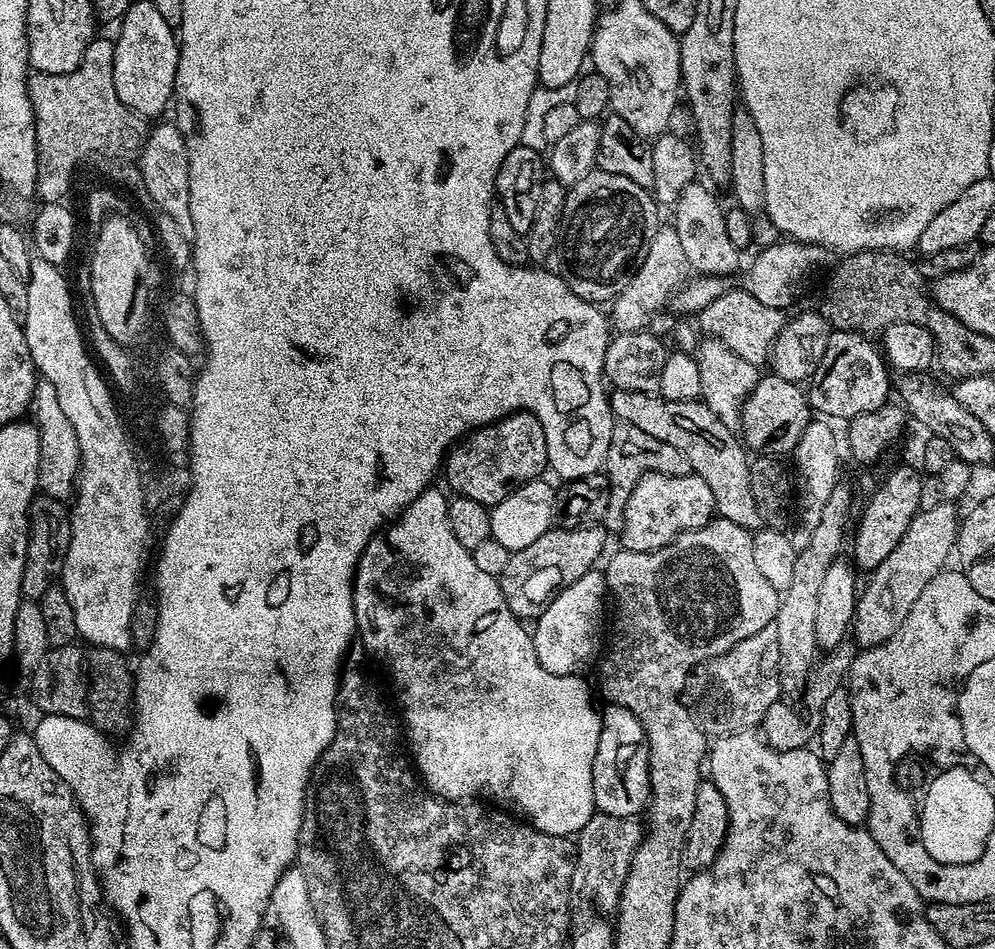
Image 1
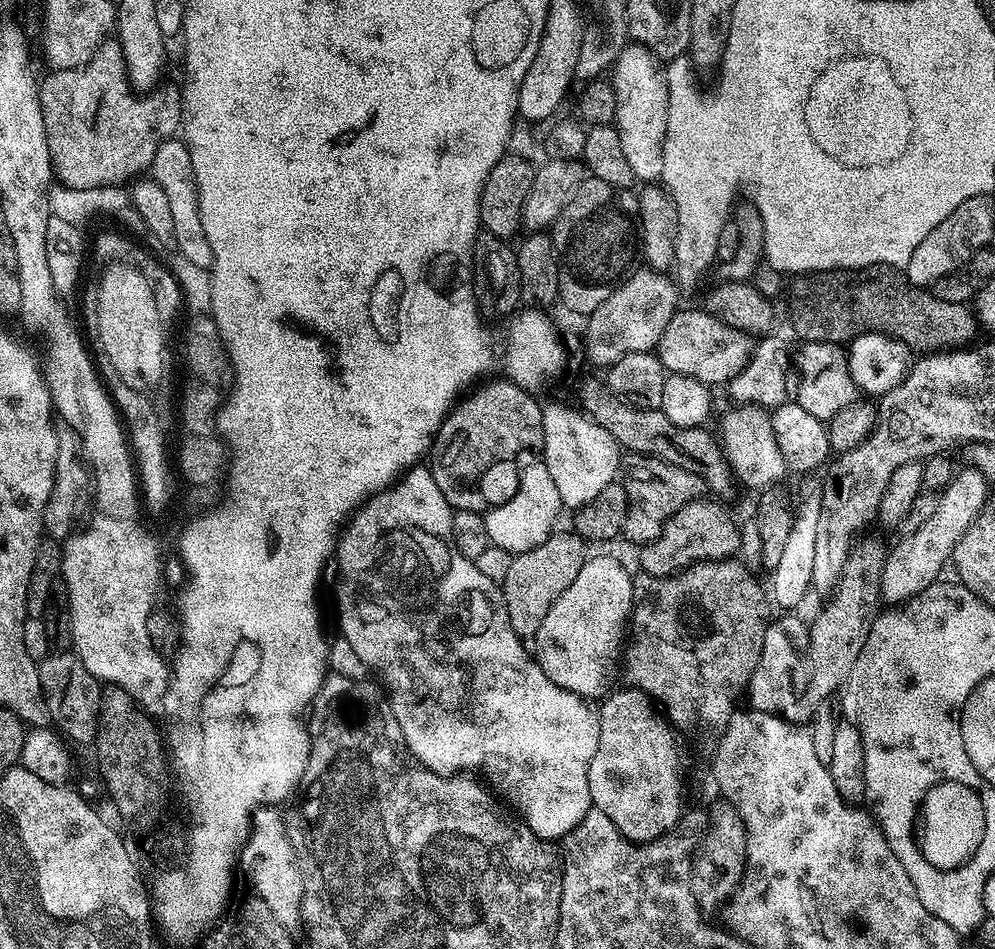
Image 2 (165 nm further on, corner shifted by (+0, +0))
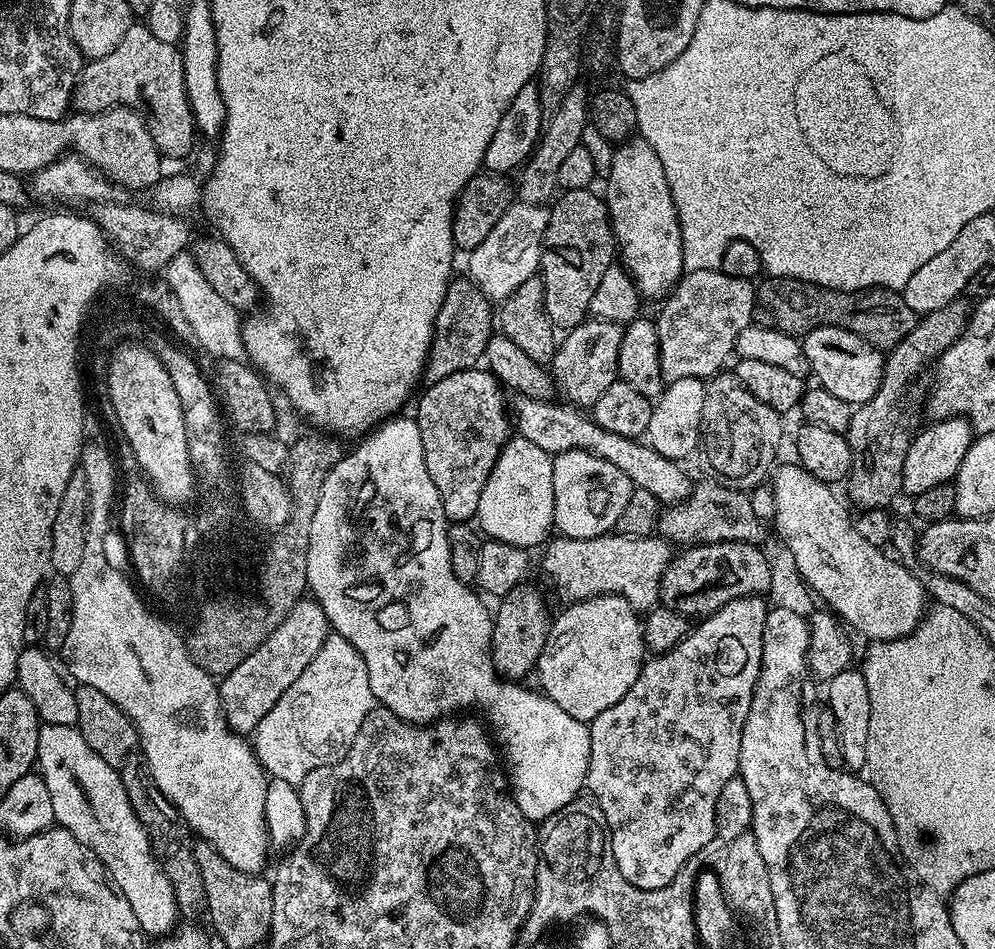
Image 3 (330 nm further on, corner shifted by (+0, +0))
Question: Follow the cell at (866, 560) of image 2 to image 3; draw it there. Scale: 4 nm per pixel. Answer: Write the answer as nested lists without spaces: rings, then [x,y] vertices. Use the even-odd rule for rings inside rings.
[[[961,298],[950,302],[946,306],[942,306],[942,310],[936,310],[921,315],[917,319],[914,330],[910,330],[910,334],[906,334],[906,338],[902,338],[887,353],[884,362],[884,373],[882,374],[882,382],[878,386],[878,390],[874,394],[874,398],[870,398],[865,404],[859,405],[853,411],[850,418],[850,426],[847,430],[848,445],[852,451],[852,468],[848,471],[848,479],[846,487],[848,487],[847,499],[857,504],[857,509],[867,510],[870,508],[887,509],[891,505],[892,499],[901,495],[902,492],[902,466],[906,462],[906,450],[910,446],[914,435],[911,426],[912,420],[904,413],[904,399],[908,396],[908,387],[912,384],[912,379],[923,370],[924,367],[931,365],[940,359],[941,354],[953,344],[960,335],[964,333],[968,320],[972,317],[973,301],[968,298]]]

